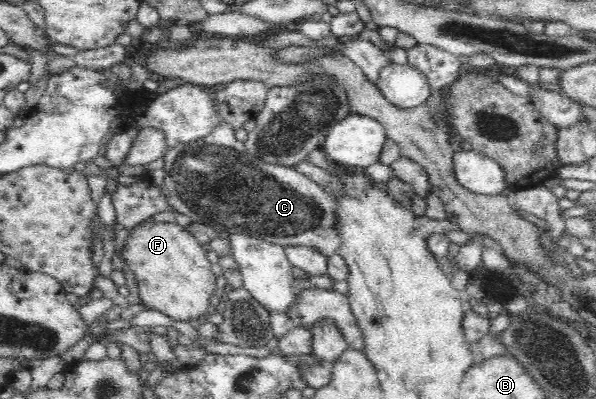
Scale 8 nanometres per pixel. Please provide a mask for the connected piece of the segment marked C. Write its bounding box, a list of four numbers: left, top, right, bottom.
[163,122,345,257]

